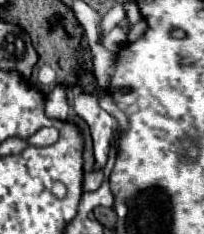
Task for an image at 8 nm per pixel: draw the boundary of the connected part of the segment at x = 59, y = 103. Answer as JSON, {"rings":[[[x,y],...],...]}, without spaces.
{"rings":[[[59,83],[47,97],[45,97],[45,113],[53,119],[65,121],[69,115],[69,99],[67,99],[67,85]]]}

